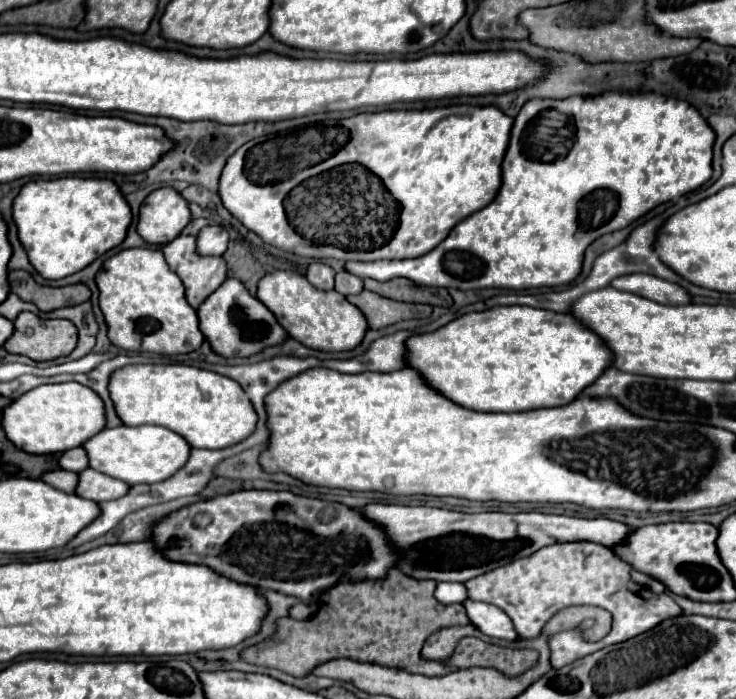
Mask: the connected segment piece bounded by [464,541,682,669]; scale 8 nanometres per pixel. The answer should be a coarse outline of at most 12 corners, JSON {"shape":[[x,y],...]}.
{"shape":[[590,541],[554,543],[466,581],[522,639],[564,607],[612,613],[604,639],[548,639],[554,669],[682,609]]}

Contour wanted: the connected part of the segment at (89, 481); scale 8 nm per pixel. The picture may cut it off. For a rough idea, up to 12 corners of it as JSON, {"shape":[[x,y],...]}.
{"shape":[[94,469],[80,473],[76,495],[102,503],[130,485]]}

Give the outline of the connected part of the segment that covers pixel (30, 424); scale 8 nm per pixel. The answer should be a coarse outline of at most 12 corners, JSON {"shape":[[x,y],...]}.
{"shape":[[40,385],[4,409],[26,453],[64,453],[106,427],[98,393]]}

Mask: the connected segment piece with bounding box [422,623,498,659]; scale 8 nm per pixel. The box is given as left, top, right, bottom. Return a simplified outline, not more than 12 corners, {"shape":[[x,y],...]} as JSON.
{"shape":[[472,623],[444,627],[432,633],[422,649],[426,659],[448,659],[456,643],[482,635]]}

